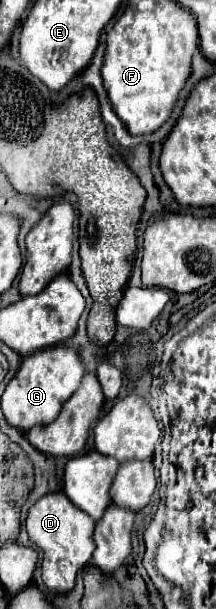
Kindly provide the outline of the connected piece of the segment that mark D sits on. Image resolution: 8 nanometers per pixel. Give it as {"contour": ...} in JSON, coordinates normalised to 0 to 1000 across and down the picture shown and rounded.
{"contour":[[[236,808],[208,811],[190,821],[171,821],[134,844],[125,844],[125,874],[134,883],[199,903],[199,956],[227,969],[245,972],[329,972],[347,962],[347,946],[356,939],[421,920],[431,913],[431,864],[440,854],[412,851],[384,837],[366,837],[356,831],[338,831],[338,824],[319,824],[319,818],[292,808]]]}

